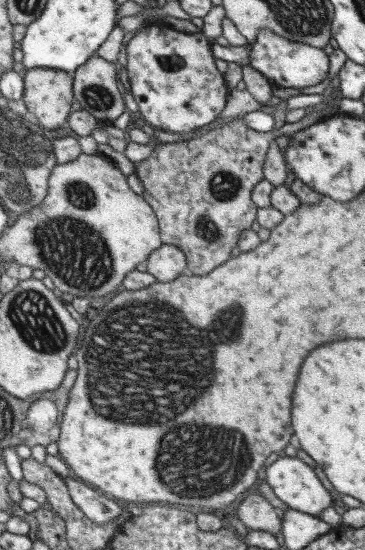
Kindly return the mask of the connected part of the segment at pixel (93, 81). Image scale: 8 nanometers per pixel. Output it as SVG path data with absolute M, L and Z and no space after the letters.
M94 55L71 76L73 99L78 102L80 110L104 121L114 120L124 111L124 102L116 87L117 73L113 62Z

